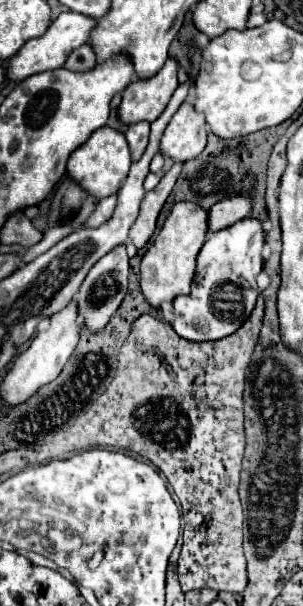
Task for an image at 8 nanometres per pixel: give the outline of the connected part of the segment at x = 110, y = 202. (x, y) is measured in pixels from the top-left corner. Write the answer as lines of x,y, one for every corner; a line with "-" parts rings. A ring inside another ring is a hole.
110,196
110,198
106,198
106,200
100,200
100,202
96,204
94,212
90,214
90,218
84,222
84,226
86,226
86,228
98,228
98,226
102,226
102,224
112,216
114,208
116,208
116,196

